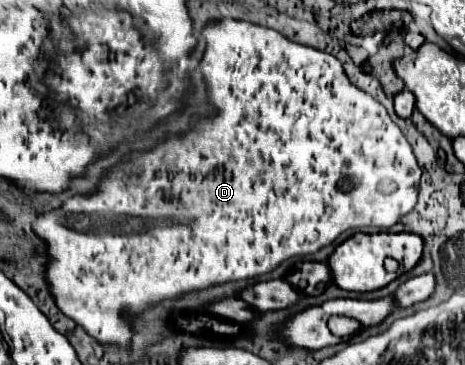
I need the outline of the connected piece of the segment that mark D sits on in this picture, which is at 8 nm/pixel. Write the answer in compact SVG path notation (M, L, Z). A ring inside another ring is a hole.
M222 19L218 23L210 23L206 27L204 35L206 35L208 47L206 47L204 61L200 63L200 71L208 83L210 99L218 107L220 115L214 121L200 123L196 133L190 133L184 139L172 139L172 141L164 143L162 147L154 149L152 153L136 157L134 165L138 165L138 167L134 167L134 171L128 171L128 175L130 175L128 183L124 183L124 185L118 183L118 187L104 189L102 207L98 205L98 197L72 197L60 207L60 213L44 213L38 217L38 221L34 225L34 231L38 231L38 235L42 235L42 239L46 239L48 251L52 257L44 275L46 275L46 281L50 283L52 295L56 297L56 305L60 307L60 311L64 315L68 315L72 321L82 325L100 343L116 343L116 345L130 343L132 327L120 317L120 311L126 307L138 311L138 309L150 307L156 301L176 297L186 291L196 291L196 289L204 289L208 285L240 281L242 277L256 277L256 275L268 273L288 257L316 253L318 249L330 245L340 233L344 233L348 229L362 229L362 227L388 229L388 227L396 225L400 221L400 217L410 213L416 205L422 169L416 163L410 143L406 141L406 137L402 135L398 125L388 117L386 109L372 95L360 91L358 87L354 87L348 81L348 77L336 57L332 57L324 51L318 51L314 47L292 43L274 29L250 25L246 21ZM196 157L202 157L202 159L216 157L220 161L220 165L214 171L210 171L204 179L200 179L198 177L200 159L196 159Z

